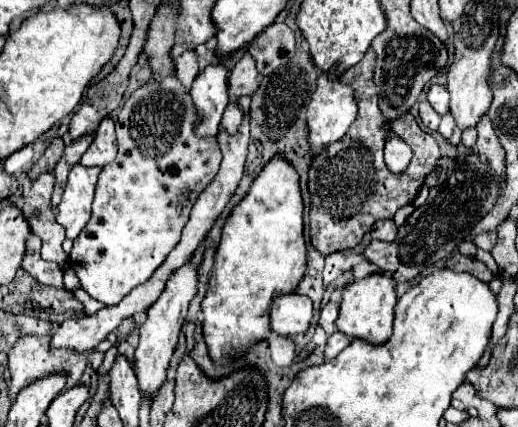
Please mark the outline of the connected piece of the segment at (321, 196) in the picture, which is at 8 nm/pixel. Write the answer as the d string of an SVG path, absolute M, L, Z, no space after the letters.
M372 49L364 55L364 61L354 65L352 69L346 69L342 73L342 81L352 85L358 99L358 117L352 123L352 129L336 141L336 145L328 145L324 153L318 153L312 157L310 165L310 241L312 245L322 253L330 255L334 251L344 251L350 247L356 247L364 233L370 231L370 227L378 219L392 219L394 213L412 203L426 179L426 175L434 169L440 153L438 141L422 131L422 127L416 123L416 119L406 113L392 123L392 129L404 139L410 141L410 147L414 151L414 159L410 161L410 167L394 175L388 171L384 163L384 133L382 133L382 113L378 109L378 95L374 85L374 67L376 67L376 53Z

